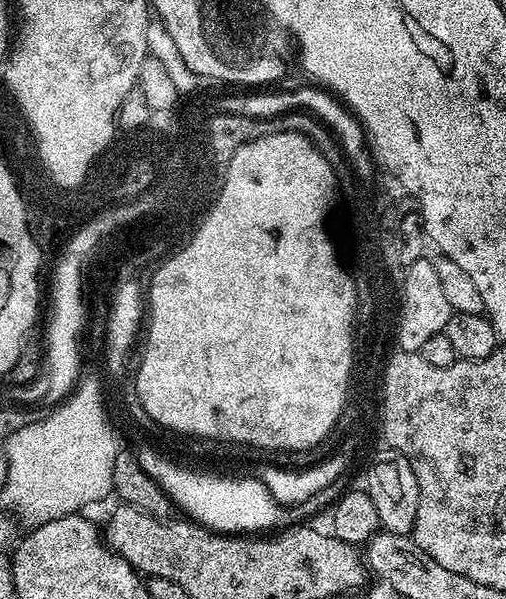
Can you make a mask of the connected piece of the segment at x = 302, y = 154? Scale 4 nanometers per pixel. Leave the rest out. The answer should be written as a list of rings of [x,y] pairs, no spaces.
[[[299,133],[265,134],[254,141],[242,142],[236,156],[231,158],[229,173],[229,181],[223,185],[221,205],[217,205],[205,220],[205,229],[197,232],[196,243],[175,255],[175,260],[165,264],[165,269],[152,273],[157,276],[157,285],[147,285],[149,338],[143,341],[145,350],[140,354],[143,359],[142,397],[146,397],[149,413],[154,413],[163,429],[173,424],[173,429],[181,429],[189,439],[226,441],[237,447],[254,445],[257,449],[272,451],[313,449],[319,446],[317,437],[322,437],[325,429],[333,425],[333,417],[337,417],[337,405],[341,405],[349,370],[349,317],[353,317],[353,293],[349,293],[349,281],[341,277],[341,269],[337,269],[337,261],[333,261],[333,249],[329,249],[329,241],[325,241],[323,227],[329,189],[338,185],[339,177],[313,142]]]

